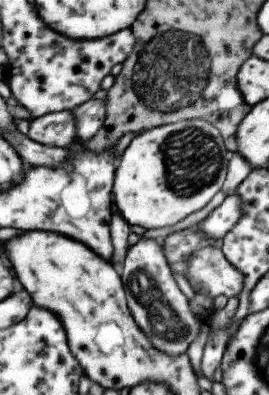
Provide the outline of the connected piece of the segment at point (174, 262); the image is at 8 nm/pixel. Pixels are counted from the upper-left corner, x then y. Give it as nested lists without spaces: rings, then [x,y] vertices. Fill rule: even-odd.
[[[200,223],[175,231],[166,237],[158,236],[154,240],[158,243],[163,243],[162,249],[170,269],[183,277],[186,277],[186,271],[188,271],[190,255],[194,255],[196,251],[206,249],[206,247],[221,249],[223,244],[223,239],[210,239],[210,237],[206,237],[200,231]]]

